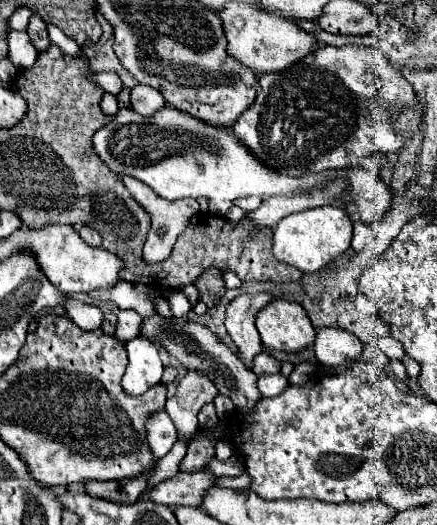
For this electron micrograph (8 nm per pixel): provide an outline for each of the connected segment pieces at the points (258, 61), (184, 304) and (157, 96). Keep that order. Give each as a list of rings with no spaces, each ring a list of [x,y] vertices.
[[[229,2],[223,12],[221,12],[223,28],[229,40],[227,52],[249,66],[255,74],[265,74],[265,72],[281,72],[295,64],[297,60],[305,58],[307,52],[315,50],[317,46],[317,36],[311,32],[301,30],[295,22],[281,18],[279,14],[265,12],[253,4],[243,4],[243,2]]]
[[[183,292],[171,294],[171,296],[169,296],[169,302],[171,302],[171,312],[173,312],[173,316],[185,316],[187,312],[193,310],[193,302],[191,302]]]
[[[137,84],[131,88],[131,104],[133,104],[133,110],[141,116],[153,116],[155,112],[167,106],[161,92],[145,84]]]

